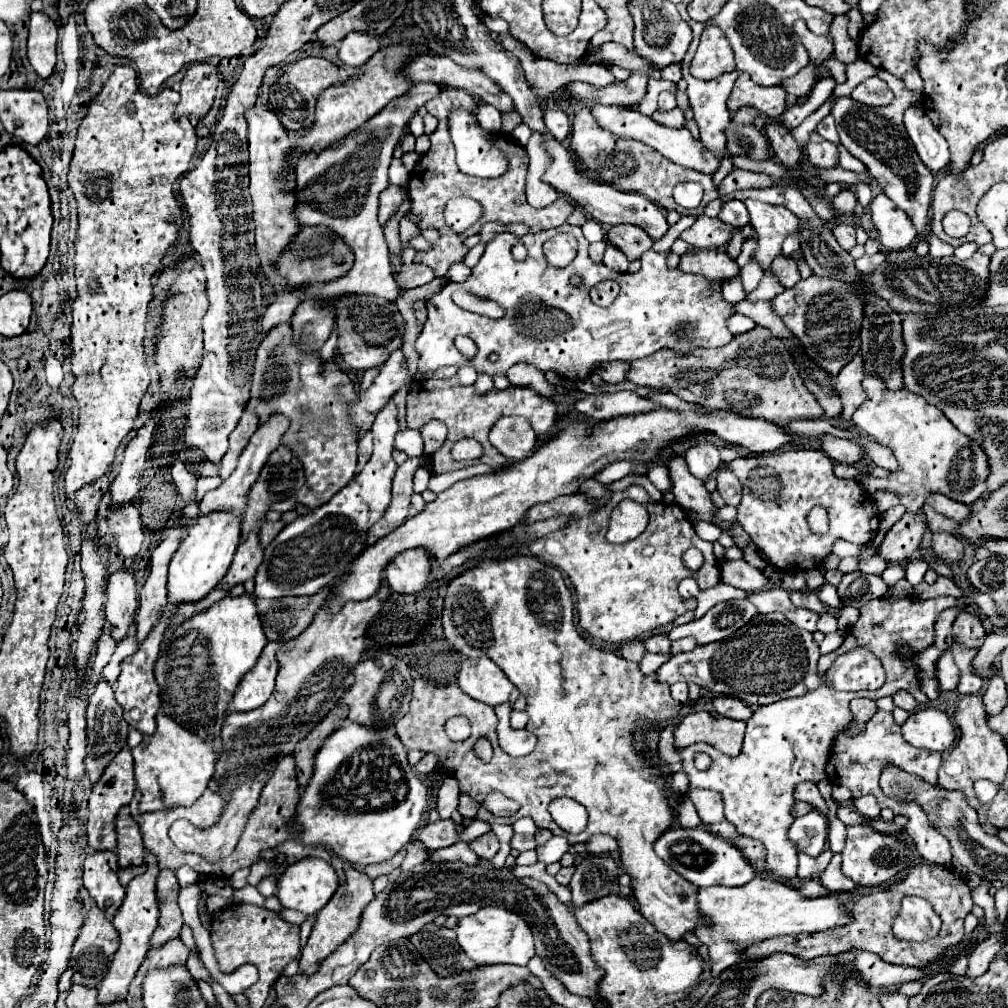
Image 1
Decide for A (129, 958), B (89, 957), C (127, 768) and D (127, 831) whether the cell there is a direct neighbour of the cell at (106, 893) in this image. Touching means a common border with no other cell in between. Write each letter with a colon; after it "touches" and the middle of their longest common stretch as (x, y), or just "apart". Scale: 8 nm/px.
A: touches (121, 903)
B: touches (102, 911)
C: touches (101, 850)
D: touches (117, 859)

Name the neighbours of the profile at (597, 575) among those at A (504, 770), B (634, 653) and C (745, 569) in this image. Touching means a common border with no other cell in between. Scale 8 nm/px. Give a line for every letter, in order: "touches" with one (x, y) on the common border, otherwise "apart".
A: touches (568, 584)
B: touches (631, 639)
C: touches (719, 571)

